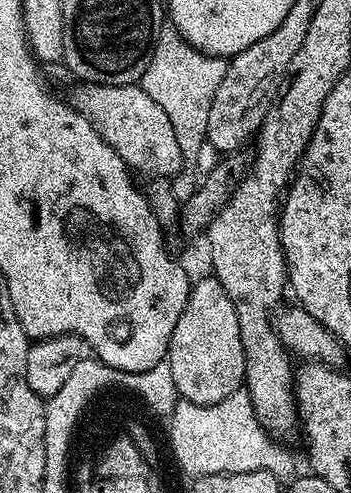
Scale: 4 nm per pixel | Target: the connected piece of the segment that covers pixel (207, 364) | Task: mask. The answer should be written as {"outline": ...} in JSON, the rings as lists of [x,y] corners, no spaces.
{"outline":[[[213,275],[206,276],[192,284],[189,299],[183,302],[183,314],[177,319],[177,327],[173,327],[173,339],[169,339],[165,358],[173,373],[178,396],[198,405],[221,403],[221,399],[233,395],[233,391],[244,388],[247,375],[247,360],[241,347],[241,327],[237,323],[237,311],[225,287],[221,287],[221,283]]]}

